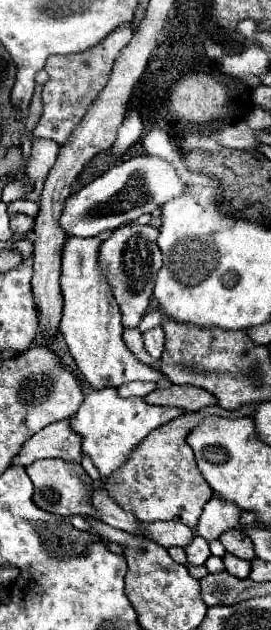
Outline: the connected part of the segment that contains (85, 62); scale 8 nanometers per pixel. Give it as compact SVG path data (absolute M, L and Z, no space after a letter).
M122 26L108 34L98 46L92 50L80 52L80 54L60 54L60 56L50 56L46 60L44 70L48 72L48 82L42 88L42 116L38 126L34 128L32 136L34 138L46 138L54 140L56 144L66 144L72 130L78 126L78 122L84 118L88 106L98 98L98 94L104 90L104 86L110 80L112 64L116 62L120 50L130 42L132 38L132 26Z

